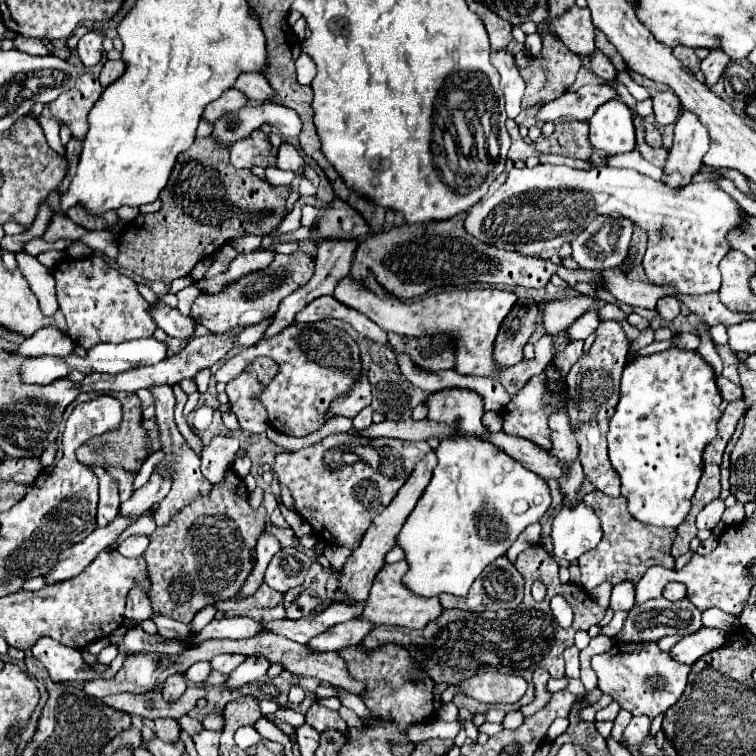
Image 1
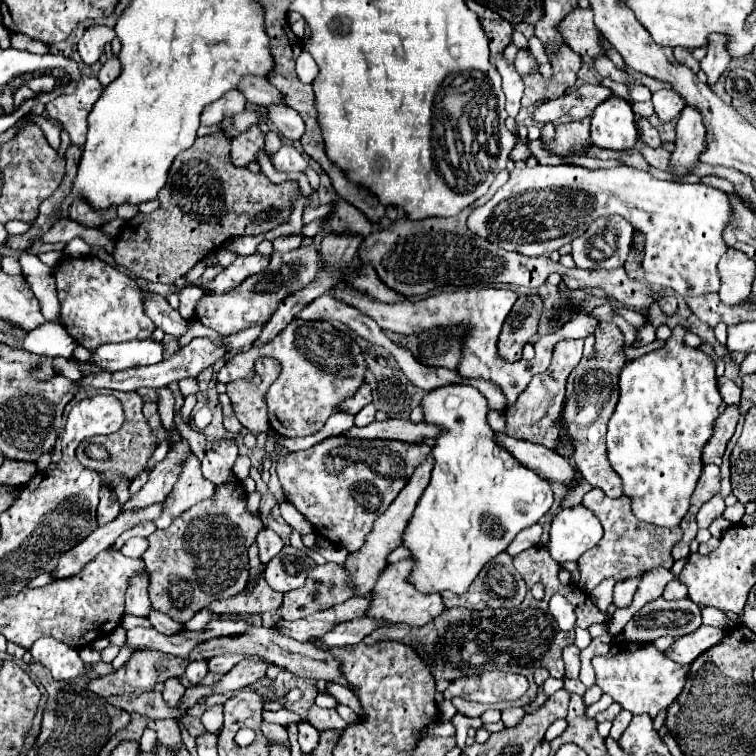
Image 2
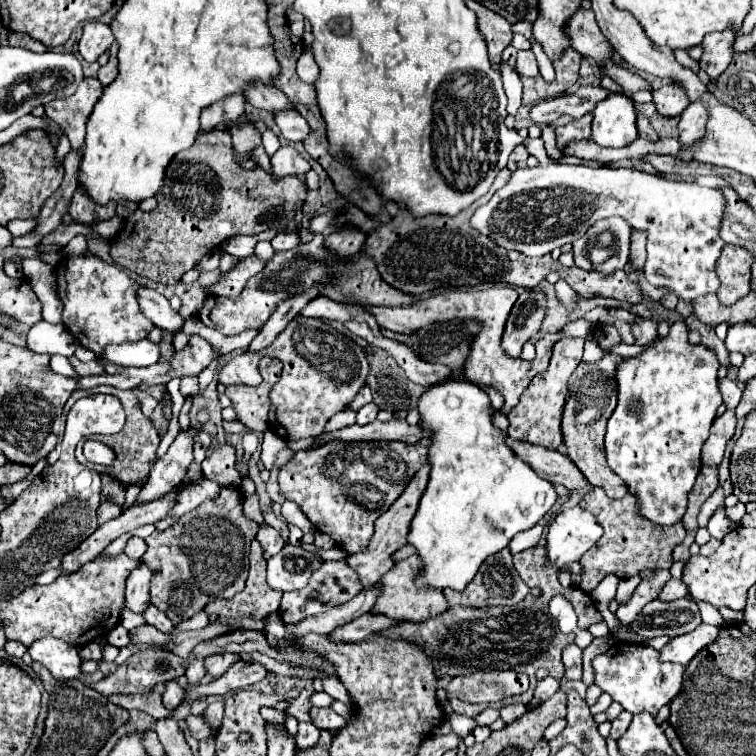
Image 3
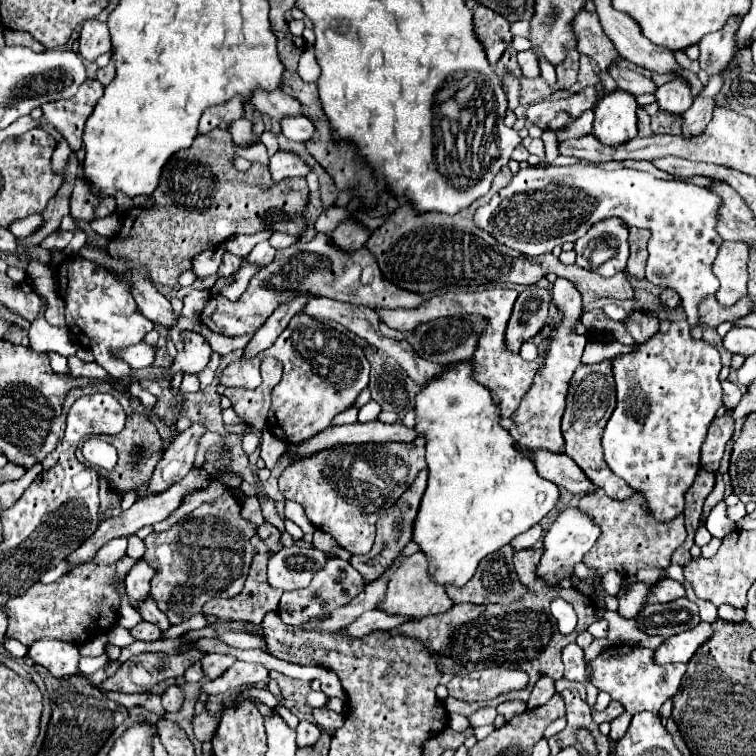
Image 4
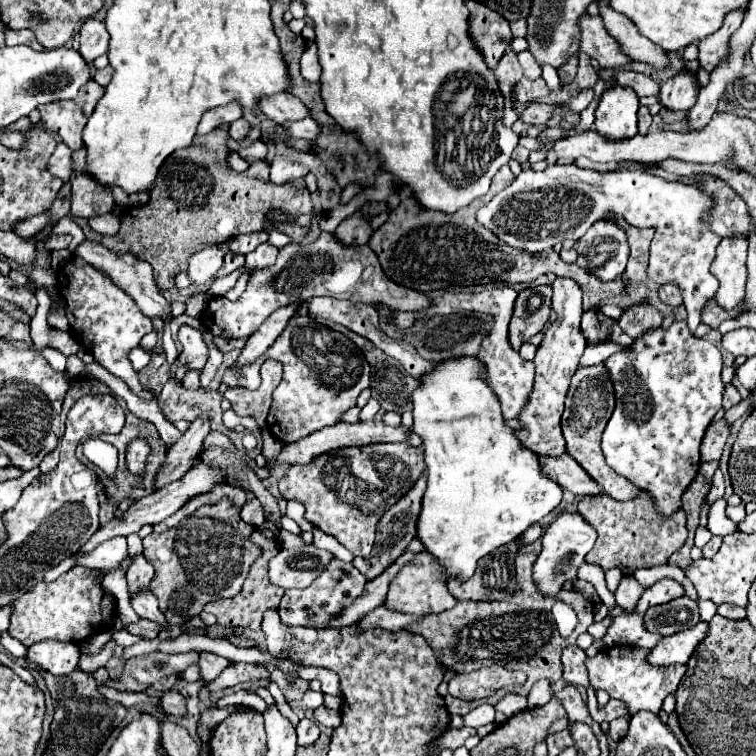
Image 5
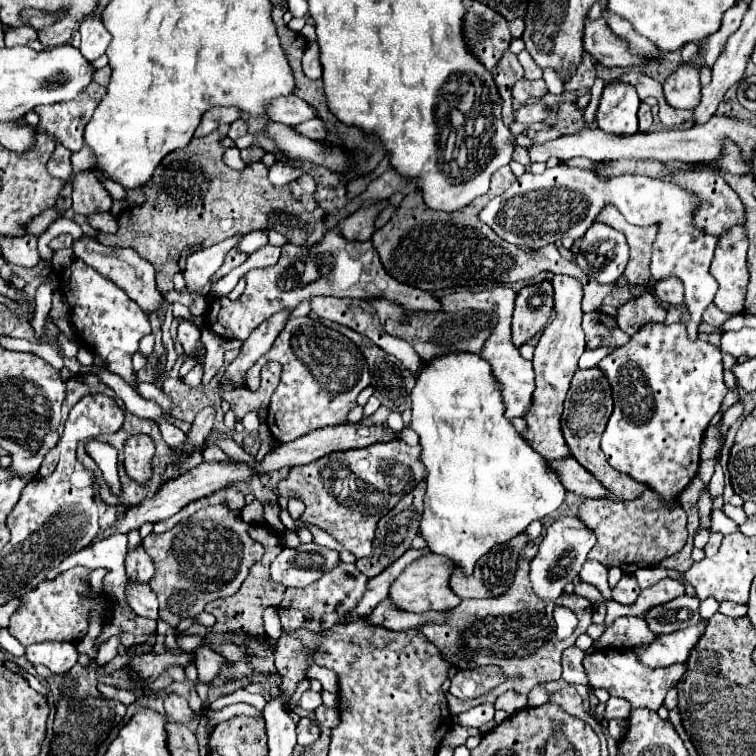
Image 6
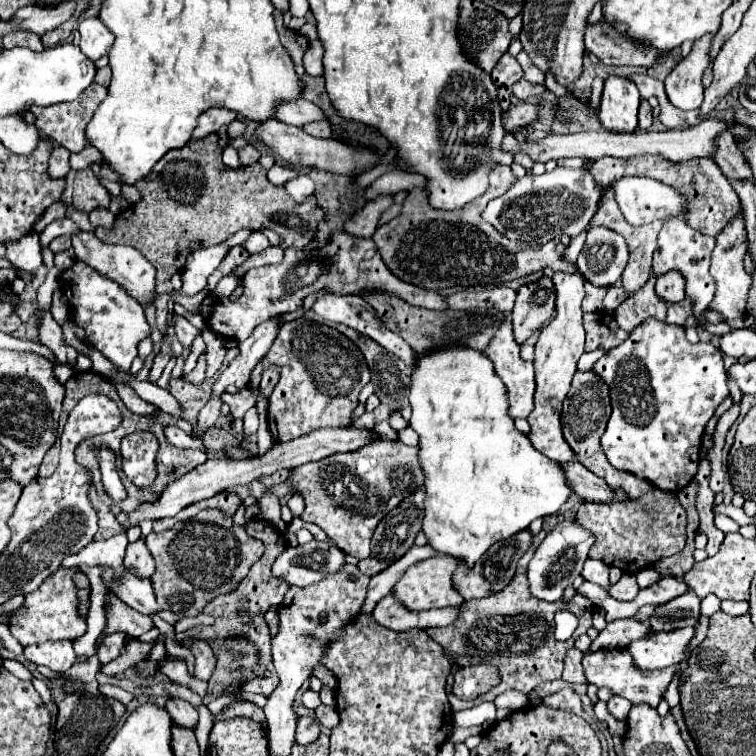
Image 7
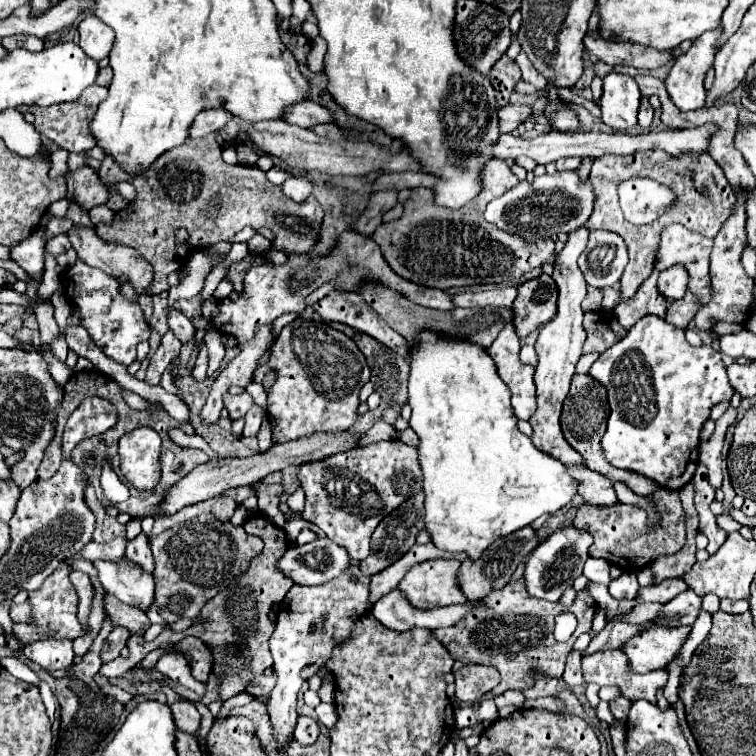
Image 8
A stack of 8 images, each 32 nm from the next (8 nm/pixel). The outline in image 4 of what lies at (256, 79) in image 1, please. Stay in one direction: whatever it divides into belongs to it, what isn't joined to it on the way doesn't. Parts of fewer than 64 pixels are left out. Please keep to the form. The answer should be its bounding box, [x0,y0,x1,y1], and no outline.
[252,90,304,122]

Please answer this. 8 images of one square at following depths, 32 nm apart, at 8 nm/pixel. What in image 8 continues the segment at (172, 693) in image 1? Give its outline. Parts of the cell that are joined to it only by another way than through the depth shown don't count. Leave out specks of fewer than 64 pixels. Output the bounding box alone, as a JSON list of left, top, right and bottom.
[170,702,200,740]

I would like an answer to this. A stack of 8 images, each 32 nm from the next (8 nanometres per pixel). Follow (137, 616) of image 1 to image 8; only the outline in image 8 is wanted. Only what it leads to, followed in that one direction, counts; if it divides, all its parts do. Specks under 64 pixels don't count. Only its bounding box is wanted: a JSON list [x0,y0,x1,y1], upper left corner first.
[126,532,154,572]

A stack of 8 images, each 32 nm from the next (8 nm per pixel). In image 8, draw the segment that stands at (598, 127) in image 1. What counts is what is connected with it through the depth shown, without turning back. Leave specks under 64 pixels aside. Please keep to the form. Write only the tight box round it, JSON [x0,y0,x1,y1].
[600,72,640,130]

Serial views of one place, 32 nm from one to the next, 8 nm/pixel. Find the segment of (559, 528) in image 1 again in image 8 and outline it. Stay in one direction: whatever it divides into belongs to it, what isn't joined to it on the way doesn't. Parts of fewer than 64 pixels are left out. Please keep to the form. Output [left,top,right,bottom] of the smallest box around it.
[524,526,592,602]

